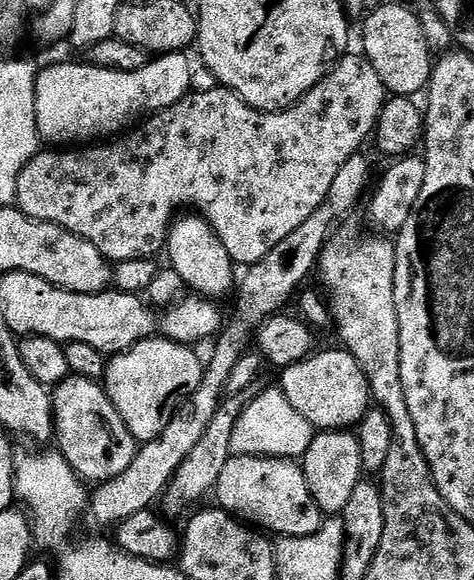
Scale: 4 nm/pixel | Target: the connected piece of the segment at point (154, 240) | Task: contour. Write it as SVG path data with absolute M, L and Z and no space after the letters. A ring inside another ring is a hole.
M342 56L341 60L325 74L325 78L308 95L302 97L300 101L296 101L289 109L279 109L276 113L265 113L262 109L251 107L243 99L239 99L239 95L235 95L227 88L212 87L213 89L205 89L202 93L189 92L179 103L144 118L136 127L130 128L124 135L118 136L108 143L97 143L92 147L69 147L64 151L49 151L53 153L39 151L33 156L31 163L27 163L27 167L23 167L23 171L19 175L16 208L26 213L31 219L58 225L87 239L87 243L95 243L95 247L99 247L99 251L106 261L116 263L127 259L156 258L158 256L156 253L160 249L162 252L166 248L169 226L173 224L179 211L188 210L185 208L190 205L193 208L190 210L196 211L204 217L206 223L212 227L215 235L221 240L223 247L227 247L231 259L238 266L248 267L259 263L273 247L278 246L301 223L305 223L312 213L328 199L331 183L334 182L335 175L341 170L343 163L347 163L347 159L351 159L351 155L362 152L361 144L368 137L370 140L371 134L376 130L377 119L387 100L385 84L379 79L375 67L371 67L371 63L366 61L364 56L349 56Z

